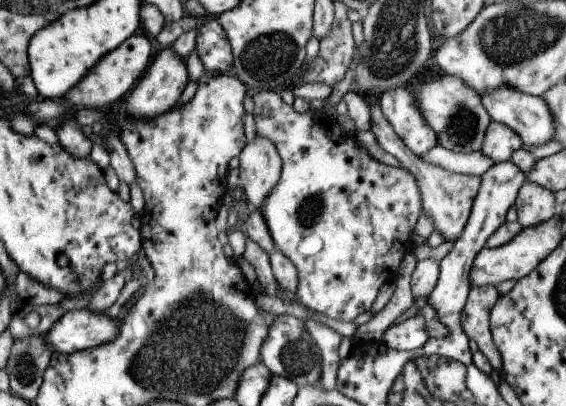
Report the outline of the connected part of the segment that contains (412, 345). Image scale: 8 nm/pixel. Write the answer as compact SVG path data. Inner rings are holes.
M419 305L418 314L414 318L392 325L382 334L384 344L397 351L413 352L422 348L428 339L428 330L426 330L426 321L421 313L421 305Z

